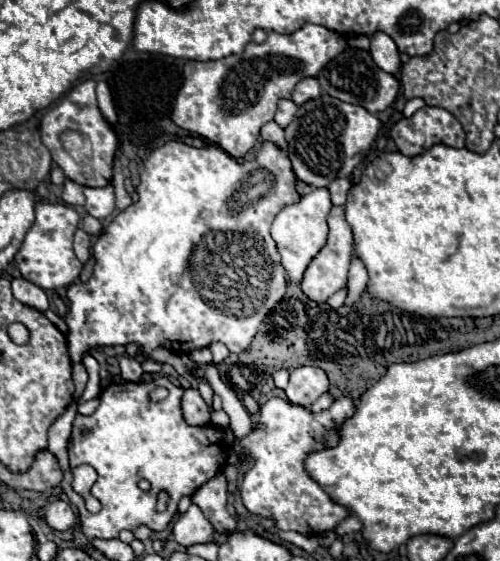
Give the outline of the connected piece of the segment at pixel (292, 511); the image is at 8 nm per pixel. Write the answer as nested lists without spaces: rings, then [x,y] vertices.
[[[343,395],[333,401],[327,411],[313,413],[307,407],[293,405],[287,399],[273,397],[261,407],[257,427],[241,441],[247,461],[253,461],[243,479],[243,505],[249,513],[273,519],[283,531],[297,531],[303,535],[321,535],[333,531],[351,513],[347,507],[331,499],[305,471],[305,459],[321,449],[339,445],[339,433],[343,423],[357,411],[357,401],[351,395]]]

